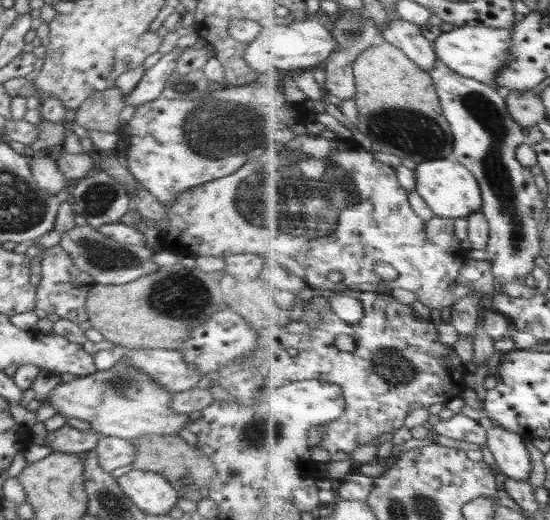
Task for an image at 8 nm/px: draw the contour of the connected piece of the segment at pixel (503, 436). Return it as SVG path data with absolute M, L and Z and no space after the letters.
M504 427L489 430L486 444L495 456L502 473L514 479L528 479L534 471L530 449L523 435Z

